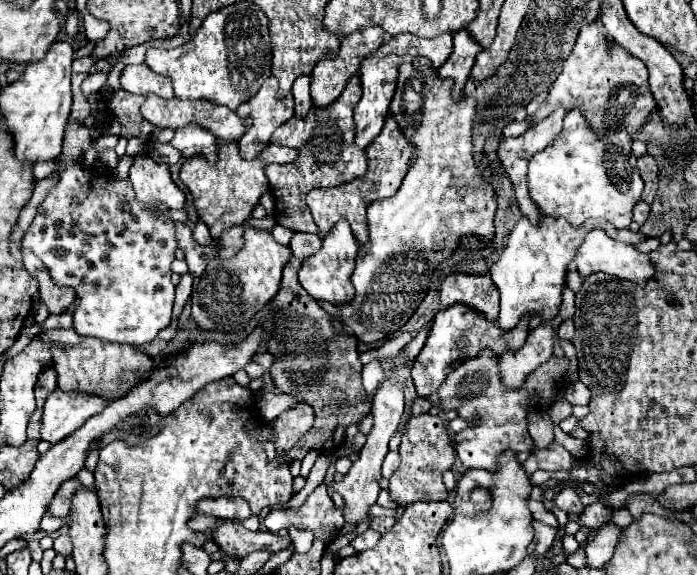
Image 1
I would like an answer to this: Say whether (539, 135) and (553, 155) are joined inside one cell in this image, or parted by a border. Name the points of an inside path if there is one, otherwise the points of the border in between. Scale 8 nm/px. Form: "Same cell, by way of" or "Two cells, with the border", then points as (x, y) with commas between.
Two cells, with the border (528, 186), (527, 177), (530, 160), (538, 152), (542, 152), (544, 148), (552, 144), (555, 137), (558, 137), (563, 128), (564, 118), (569, 111)

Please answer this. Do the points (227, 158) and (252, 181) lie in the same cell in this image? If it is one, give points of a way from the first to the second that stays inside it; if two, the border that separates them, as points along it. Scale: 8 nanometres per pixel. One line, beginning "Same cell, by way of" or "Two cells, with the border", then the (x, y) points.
Same cell, by way of (242, 168)

